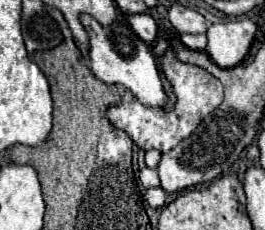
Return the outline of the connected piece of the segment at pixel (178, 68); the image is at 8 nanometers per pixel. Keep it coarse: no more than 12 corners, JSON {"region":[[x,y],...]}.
{"region":[[157,58],[177,102],[171,112],[125,90],[107,120],[147,152],[169,152],[223,102],[221,82]]}

